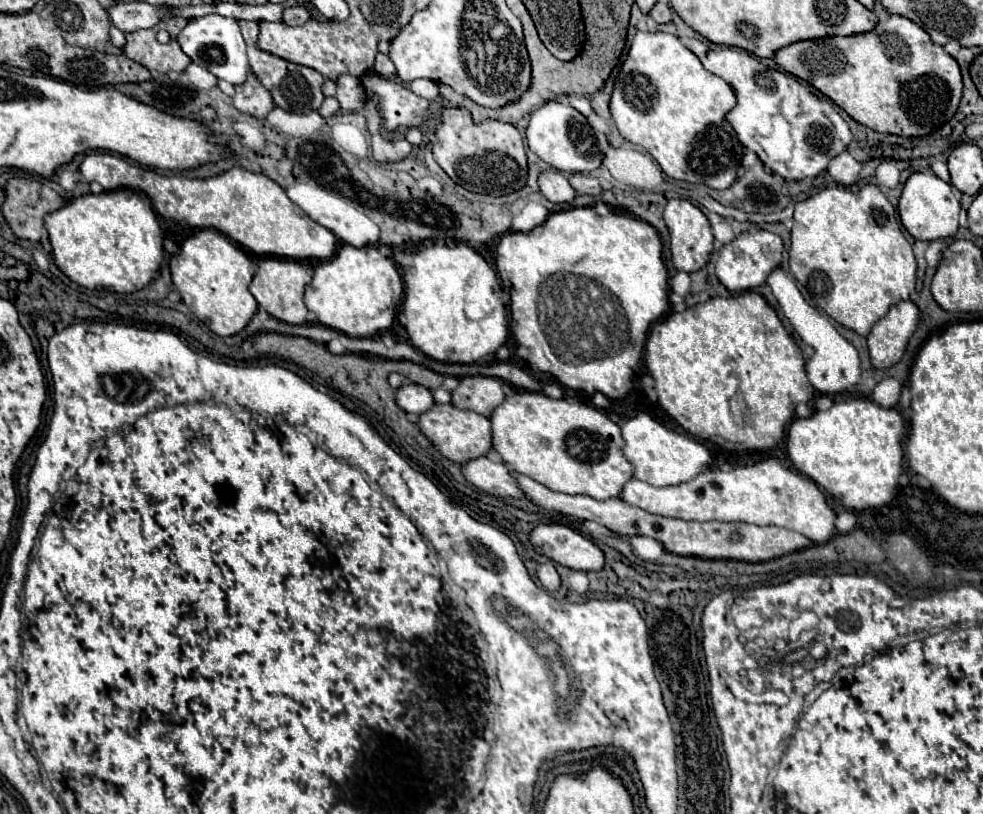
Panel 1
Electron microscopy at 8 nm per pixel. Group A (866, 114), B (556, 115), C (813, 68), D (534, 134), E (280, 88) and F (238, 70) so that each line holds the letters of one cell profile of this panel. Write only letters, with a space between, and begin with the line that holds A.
A C
B D
E
F

